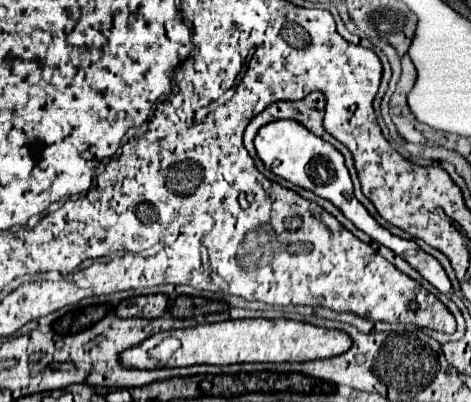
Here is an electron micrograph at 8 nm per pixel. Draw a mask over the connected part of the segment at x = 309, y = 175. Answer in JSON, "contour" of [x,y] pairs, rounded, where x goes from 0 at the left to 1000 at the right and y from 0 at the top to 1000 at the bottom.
{"contour":[[[577,301],[569,311],[561,311],[544,346],[539,346],[548,391],[556,396],[561,415],[573,420],[582,435],[616,450],[620,460],[633,460],[641,470],[654,470],[662,480],[671,480],[675,490],[696,495],[705,510],[713,510],[735,545],[743,545],[764,575],[773,575],[777,585],[786,585],[794,600],[803,600],[807,609],[832,619],[841,634],[849,634],[862,654],[870,654],[870,664],[879,664],[909,704],[917,704],[934,729],[951,729],[960,719],[955,694],[943,674],[943,664],[934,659],[930,644],[921,644],[917,634],[909,634],[904,624],[896,624],[883,600],[866,600],[866,595],[849,595],[841,585],[832,585],[828,575],[820,575],[815,565],[807,565],[798,555],[798,545],[777,525],[777,515],[752,490],[747,480],[747,450],[739,435],[739,420],[730,410],[730,391],[722,376],[713,376],[701,356],[692,356],[688,346],[671,341],[667,331],[658,331],[654,321],[645,321],[645,311],[628,306],[628,301]]]}

